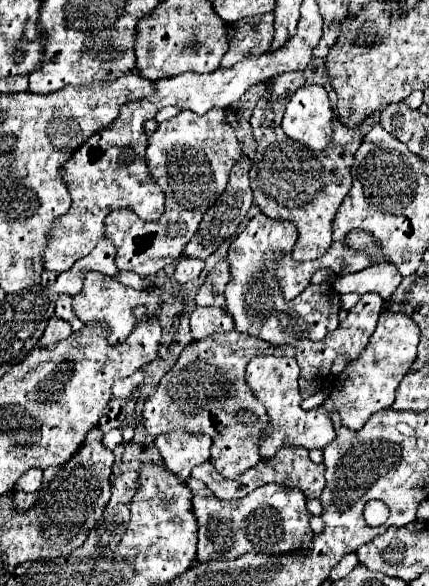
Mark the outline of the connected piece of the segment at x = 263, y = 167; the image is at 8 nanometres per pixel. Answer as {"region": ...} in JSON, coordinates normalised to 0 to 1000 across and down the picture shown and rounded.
{"region":[[[727,121],[657,125],[620,138],[620,159],[587,189],[587,224],[601,244],[601,261],[583,288],[583,316],[592,346],[606,360],[639,374],[671,374],[695,387],[695,411],[681,425],[685,442],[723,445],[760,432],[774,415],[774,381],[783,357],[821,319],[821,275],[844,244],[839,217],[807,217],[779,203],[779,237],[755,258],[723,258],[704,244],[685,244],[653,217],[662,183],[690,152],[727,138]]]}

